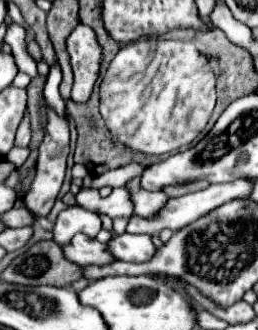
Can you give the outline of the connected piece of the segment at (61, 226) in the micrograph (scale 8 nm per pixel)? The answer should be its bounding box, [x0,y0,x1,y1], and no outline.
[53,205,101,247]

